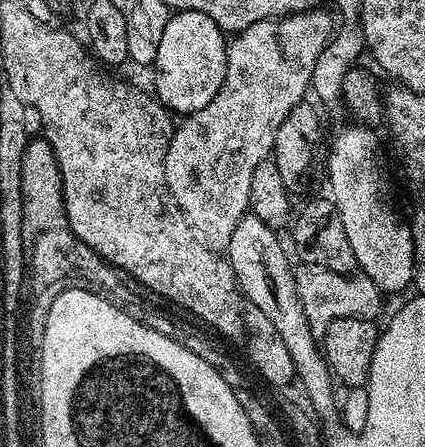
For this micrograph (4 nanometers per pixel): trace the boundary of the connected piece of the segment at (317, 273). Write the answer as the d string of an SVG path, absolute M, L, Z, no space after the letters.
M299 265L294 272L296 288L300 296L300 304L315 335L325 335L332 320L337 318L368 318L377 319L382 310L384 294L365 274L358 272L353 276L337 274L328 268L319 266Z

